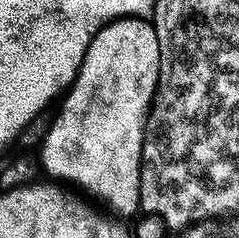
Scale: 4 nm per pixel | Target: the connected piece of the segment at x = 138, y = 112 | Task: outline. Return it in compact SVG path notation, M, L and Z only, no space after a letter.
M130 17L127 19L117 19L103 29L99 29L99 33L95 33L95 37L83 57L83 65L75 77L73 86L69 88L67 94L60 100L60 103L62 103L61 108L57 111L57 116L50 121L49 128L43 131L43 138L39 146L42 169L53 179L66 179L67 182L74 183L77 187L82 187L87 194L94 195L97 199L102 199L117 215L138 214L141 205L141 146L145 140L145 118L149 116L149 105L153 101L153 94L157 88L158 81L159 37L148 18Z

